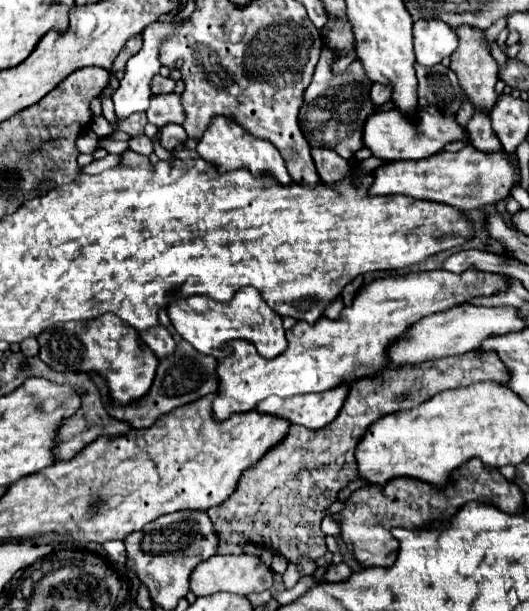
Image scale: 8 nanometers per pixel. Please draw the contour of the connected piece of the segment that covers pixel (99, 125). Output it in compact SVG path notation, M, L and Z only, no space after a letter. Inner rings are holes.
M98 116L98 118L94 118L94 124L92 124L92 130L100 136L100 138L104 138L104 136L108 136L108 134L112 134L114 132L114 126L106 120L106 118L102 118L102 116Z

